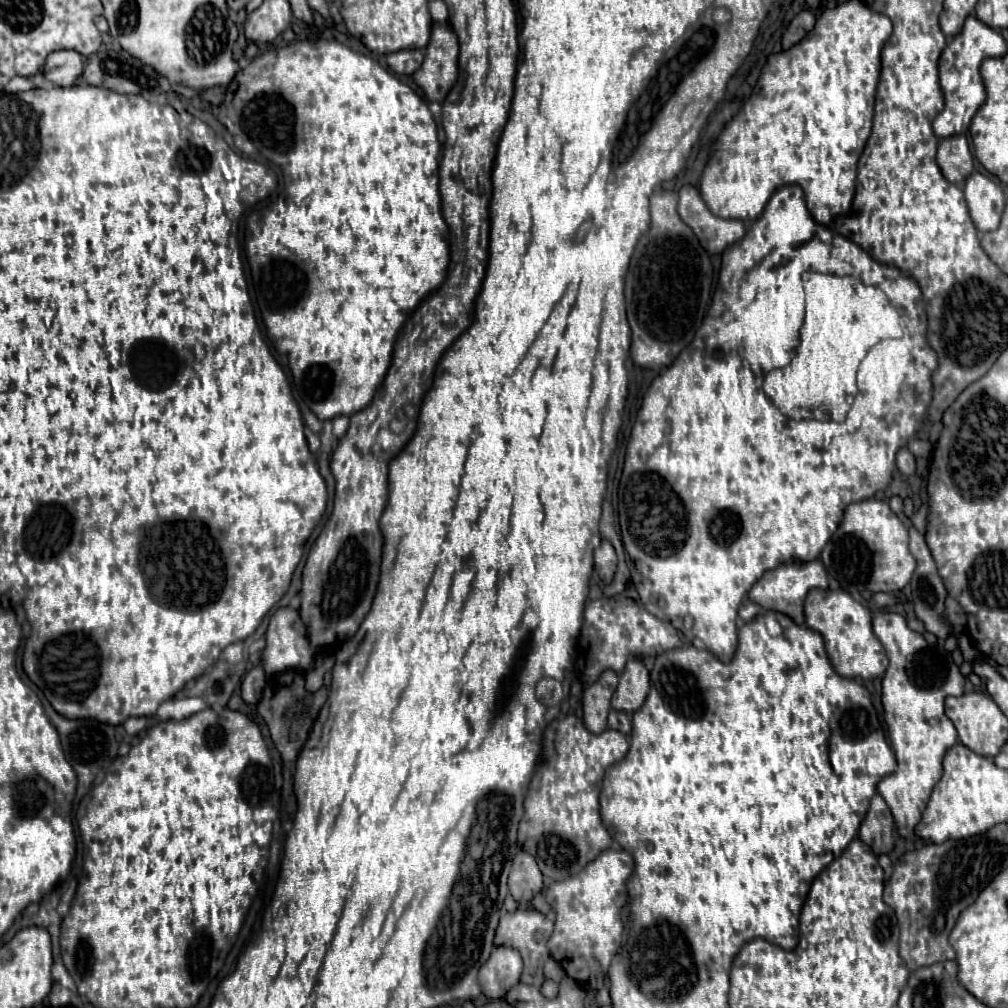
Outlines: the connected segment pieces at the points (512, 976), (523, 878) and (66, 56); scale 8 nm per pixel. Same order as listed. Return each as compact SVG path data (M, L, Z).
M495 947L487 963L479 969L479 985L489 999L503 999L519 983L523 969L521 955L509 947Z
M517 851L513 859L513 869L509 875L509 891L517 903L529 903L543 889L543 875L525 851Z
M55 51L47 55L43 77L57 87L69 87L77 81L85 67L85 59L75 51Z

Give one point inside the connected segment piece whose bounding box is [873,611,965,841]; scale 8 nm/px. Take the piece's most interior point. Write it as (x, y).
(920, 675)

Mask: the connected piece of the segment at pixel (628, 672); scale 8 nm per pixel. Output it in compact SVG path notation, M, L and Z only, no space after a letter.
M629 659L619 677L619 685L611 699L611 707L623 713L637 711L649 693L649 671L637 659Z

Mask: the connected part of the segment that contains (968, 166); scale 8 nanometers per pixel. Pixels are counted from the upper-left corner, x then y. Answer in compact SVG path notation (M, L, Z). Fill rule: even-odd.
M963 133L945 137L939 143L937 165L951 183L963 185L967 175L971 175L973 171L973 155L969 151L969 143Z

